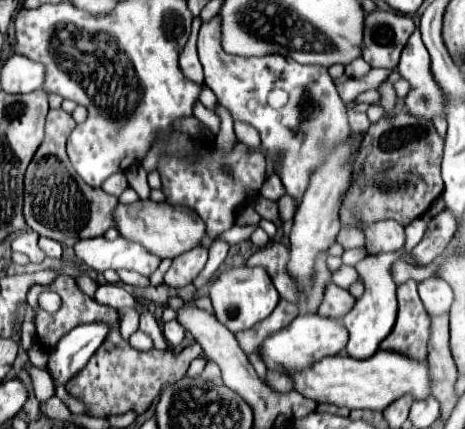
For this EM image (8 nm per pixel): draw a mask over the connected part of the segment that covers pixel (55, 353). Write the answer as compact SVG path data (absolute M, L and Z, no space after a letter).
M98 321L78 325L70 333L66 333L58 341L58 345L48 351L48 373L52 375L52 379L58 385L66 387L68 381L84 369L88 359L104 343L110 331L110 323Z

